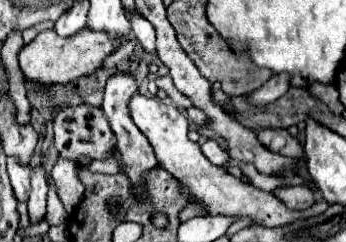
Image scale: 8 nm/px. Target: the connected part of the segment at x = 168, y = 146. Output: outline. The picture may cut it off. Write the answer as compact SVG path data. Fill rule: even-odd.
M135 94L129 100L127 108L129 108L131 120L135 122L135 126L149 138L161 168L165 168L169 174L173 174L177 180L181 180L181 186L195 198L195 202L203 204L209 210L209 214L213 214L213 216L215 214L237 216L237 218L249 216L249 218L253 218L255 224L281 226L281 224L295 222L299 218L317 216L317 214L325 212L325 208L329 206L325 200L317 200L313 204L313 208L309 208L305 212L289 210L273 192L265 192L251 184L245 184L243 180L233 178L223 166L209 164L209 160L205 160L199 144L191 142L187 138L187 118L183 116L183 112L171 104L165 104L159 98L147 98L147 96Z

